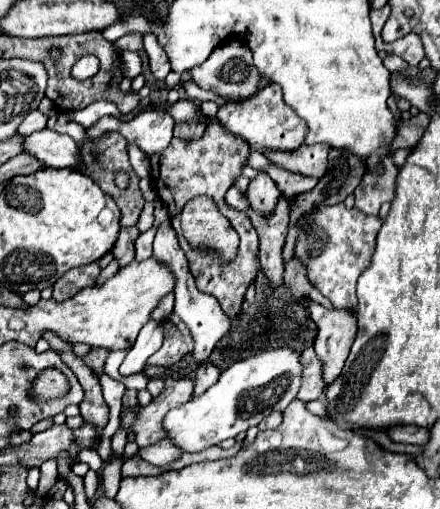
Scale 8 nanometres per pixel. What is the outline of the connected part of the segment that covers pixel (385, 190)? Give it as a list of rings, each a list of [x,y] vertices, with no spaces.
[[[387,156],[383,160],[385,172],[383,176],[365,174],[361,184],[355,190],[355,208],[369,216],[379,216],[379,208],[383,202],[391,202],[395,196],[395,182],[399,168],[393,164],[393,160]]]

